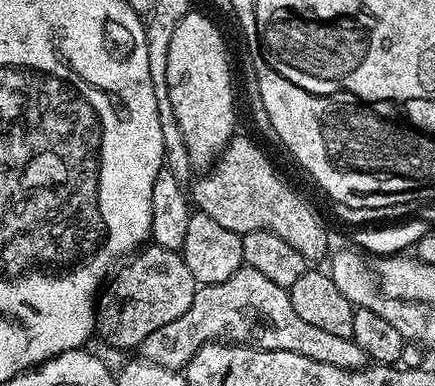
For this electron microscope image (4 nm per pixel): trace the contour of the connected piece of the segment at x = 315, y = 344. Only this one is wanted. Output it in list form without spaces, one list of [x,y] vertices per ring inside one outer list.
[[[247,266],[230,274],[226,282],[197,287],[190,310],[186,310],[182,318],[174,318],[174,322],[162,326],[162,330],[154,330],[154,334],[140,343],[138,352],[145,360],[158,366],[184,370],[202,346],[217,342],[302,354],[306,358],[314,358],[314,362],[343,368],[362,368],[369,363],[368,355],[358,342],[352,338],[338,338],[338,334],[310,326],[310,322],[304,321],[294,311],[287,288],[270,282],[270,278]]]

